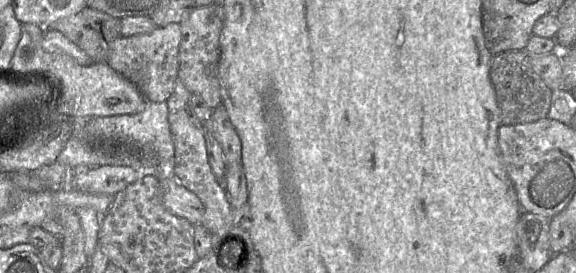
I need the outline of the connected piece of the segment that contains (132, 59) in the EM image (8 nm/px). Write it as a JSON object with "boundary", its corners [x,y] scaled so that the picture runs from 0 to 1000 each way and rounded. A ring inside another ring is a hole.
{"boundary":[[[309,84],[271,99],[255,125],[208,136],[191,161],[184,231],[227,297],[253,374],[290,377],[309,286],[313,150],[314,103]]]}

